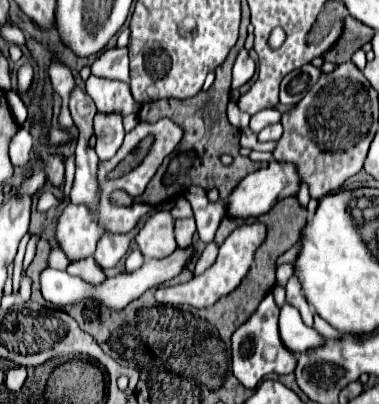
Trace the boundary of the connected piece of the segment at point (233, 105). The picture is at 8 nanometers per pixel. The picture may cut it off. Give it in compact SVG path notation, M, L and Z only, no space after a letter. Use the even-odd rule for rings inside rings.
M231 100L228 103L226 113L227 113L229 122L234 127L238 129L244 129L248 127L251 116L246 112L238 110L237 101Z

